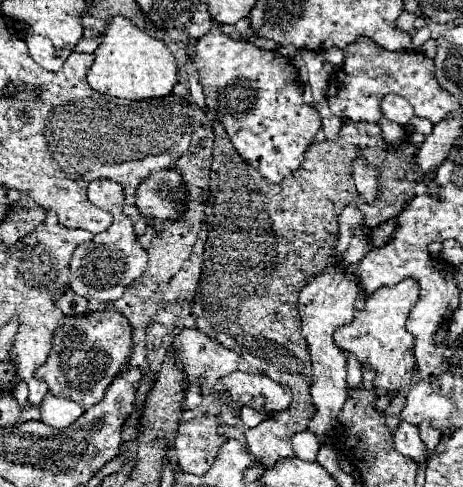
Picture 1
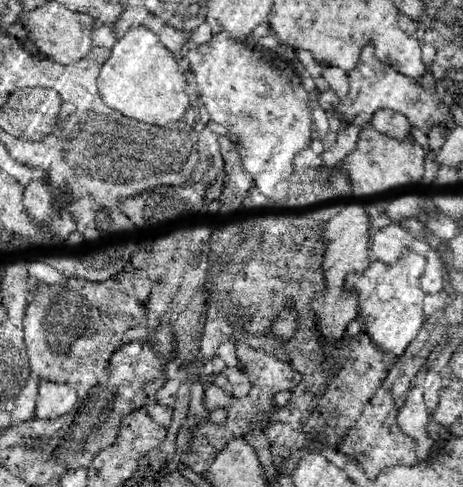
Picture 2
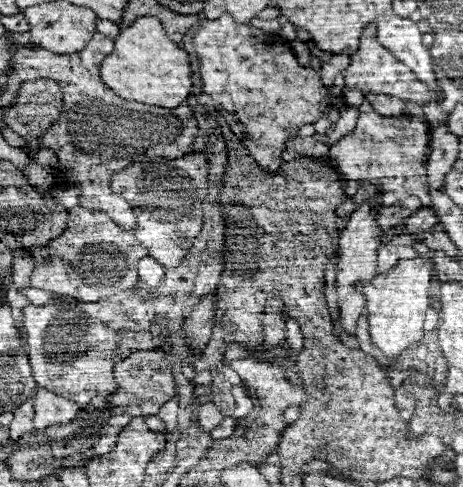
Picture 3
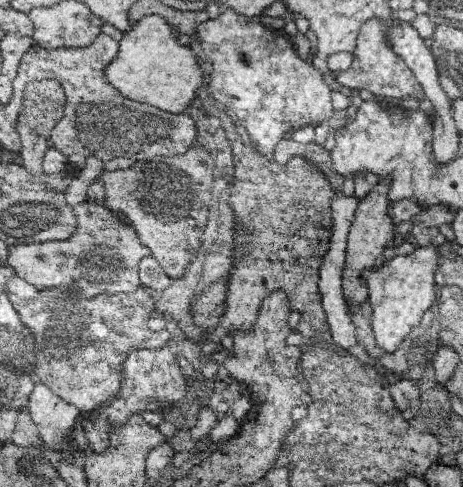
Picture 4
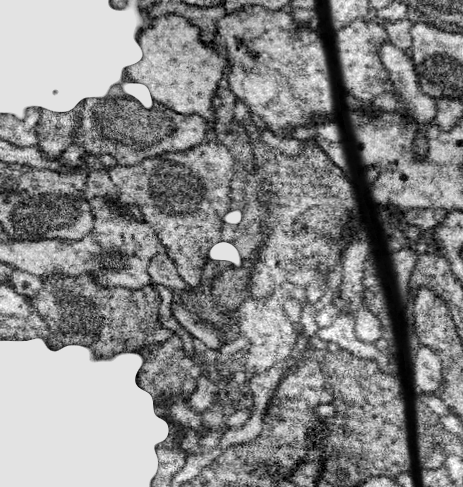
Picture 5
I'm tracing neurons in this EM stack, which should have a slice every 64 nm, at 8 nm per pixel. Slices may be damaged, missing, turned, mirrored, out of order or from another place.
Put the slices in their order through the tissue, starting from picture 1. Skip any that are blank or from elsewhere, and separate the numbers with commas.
1, 2, 3, 4, 5

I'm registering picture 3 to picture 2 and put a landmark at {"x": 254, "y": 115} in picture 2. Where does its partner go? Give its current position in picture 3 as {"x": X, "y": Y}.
{"x": 252, "y": 99}

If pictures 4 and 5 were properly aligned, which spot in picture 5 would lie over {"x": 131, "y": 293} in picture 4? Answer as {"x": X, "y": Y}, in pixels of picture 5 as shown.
{"x": 142, "y": 290}

